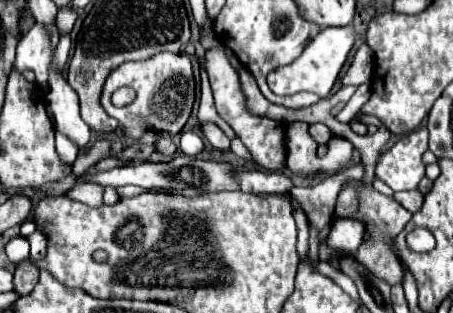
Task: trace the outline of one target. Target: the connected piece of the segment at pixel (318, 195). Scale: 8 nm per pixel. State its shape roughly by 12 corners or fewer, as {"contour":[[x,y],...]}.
{"contour":[[362,162],[314,187],[294,187],[310,225],[330,222],[340,185],[361,180]]}

